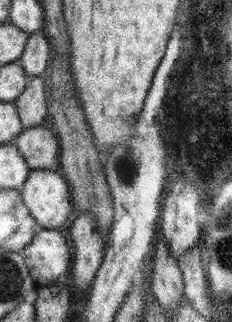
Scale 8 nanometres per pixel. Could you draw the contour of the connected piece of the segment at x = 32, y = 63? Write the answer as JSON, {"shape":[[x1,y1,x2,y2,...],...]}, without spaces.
{"shape":[[44,30,30,33,24,52,17,59,28,78,43,76,51,57,51,47]]}

